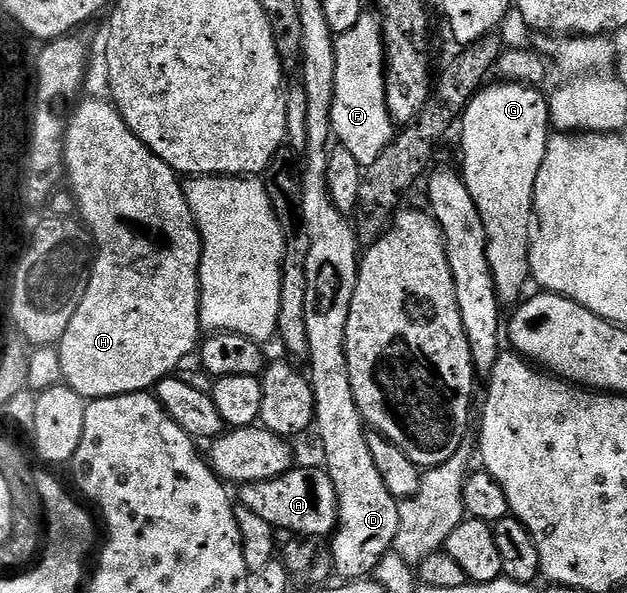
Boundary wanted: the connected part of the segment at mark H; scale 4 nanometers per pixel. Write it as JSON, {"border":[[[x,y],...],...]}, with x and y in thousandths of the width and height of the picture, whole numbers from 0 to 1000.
{"border":[[[128,167],[121,175],[113,201],[107,206],[107,224],[100,234],[100,282],[104,285],[105,309],[113,309],[110,319],[118,342],[123,346],[124,363],[131,376],[137,378],[147,400],[155,430],[145,447],[145,457],[139,469],[139,487],[123,516],[123,530],[116,530],[116,543],[104,556],[104,563],[94,572],[91,582],[97,604],[97,624],[100,626],[99,646],[110,649],[123,664],[132,668],[134,676],[159,675],[169,668],[198,668],[207,661],[231,661],[246,656],[257,641],[266,639],[281,626],[279,619],[309,595],[321,580],[321,548],[317,543],[317,518],[321,516],[321,489],[317,487],[317,450],[324,433],[324,403],[317,393],[317,383],[311,378],[311,364],[305,359],[301,341],[292,325],[292,310],[285,292],[278,290],[244,253],[238,253],[206,219],[198,206],[196,194],[183,180],[177,169]]]}

